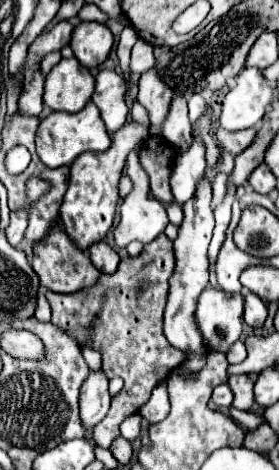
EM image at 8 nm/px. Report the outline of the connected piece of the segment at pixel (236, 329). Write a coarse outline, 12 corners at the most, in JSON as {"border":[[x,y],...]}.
{"border":[[206,289],[196,325],[212,353],[242,333],[244,299]]}

